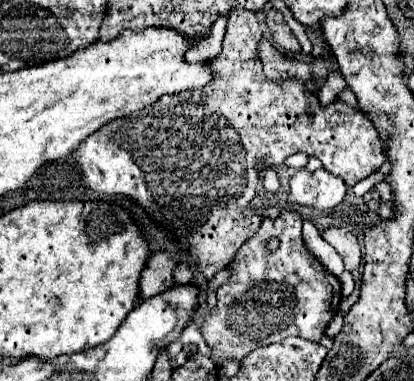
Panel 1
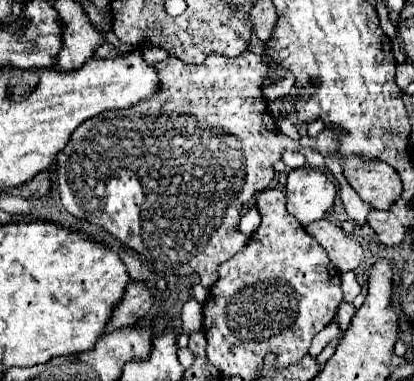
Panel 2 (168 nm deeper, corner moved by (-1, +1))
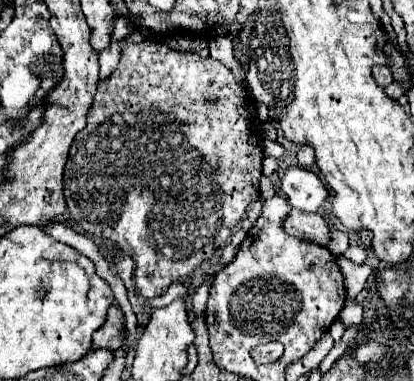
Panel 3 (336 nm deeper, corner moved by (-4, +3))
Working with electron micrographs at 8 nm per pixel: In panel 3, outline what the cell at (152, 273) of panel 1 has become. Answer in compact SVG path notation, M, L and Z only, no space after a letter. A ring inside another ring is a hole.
M112 305L108 309L108 319L106 323L94 333L94 339L92 339L92 347L96 349L118 349L120 347L120 341L124 337L122 333L124 329L124 317L122 317L122 309Z

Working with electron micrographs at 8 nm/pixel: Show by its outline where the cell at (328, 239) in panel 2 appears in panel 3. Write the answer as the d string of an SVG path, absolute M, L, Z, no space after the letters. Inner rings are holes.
M292 209L283 223L283 228L288 235L294 235L304 241L312 241L318 245L326 245L330 239L328 225L318 213L300 213Z

